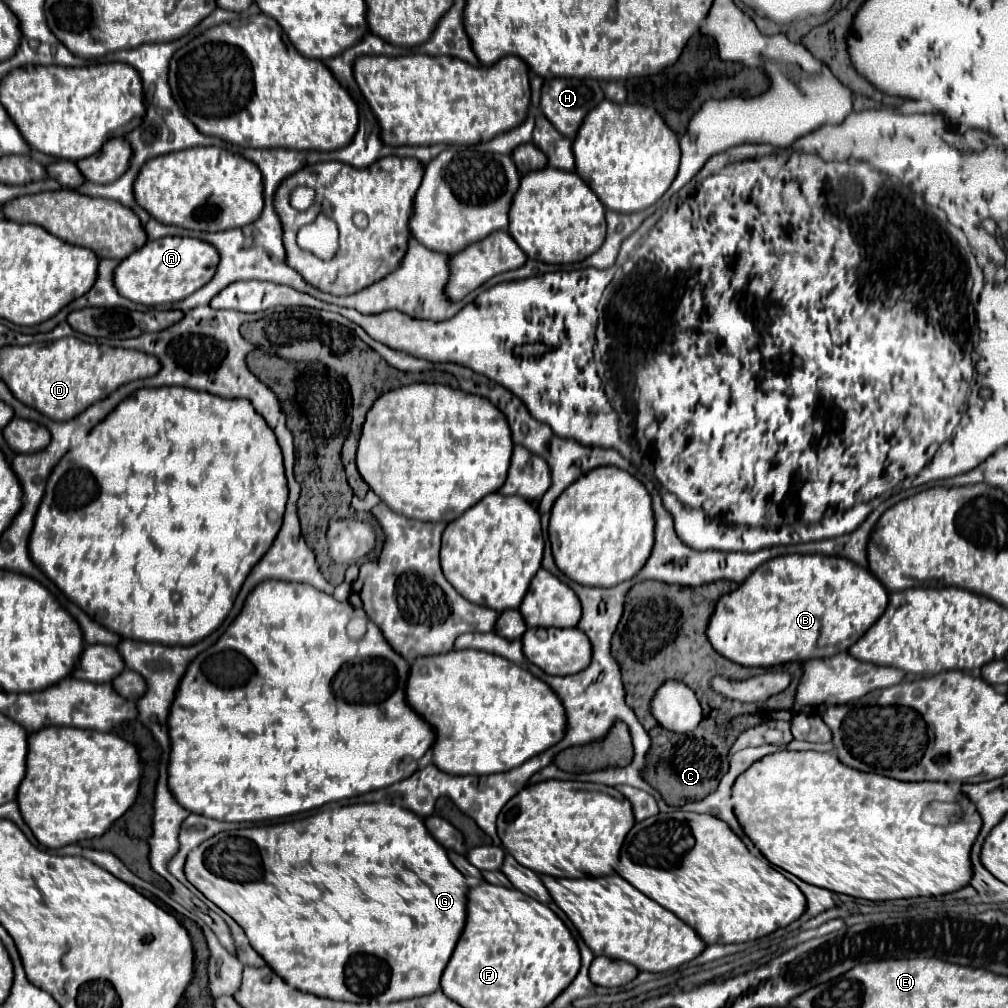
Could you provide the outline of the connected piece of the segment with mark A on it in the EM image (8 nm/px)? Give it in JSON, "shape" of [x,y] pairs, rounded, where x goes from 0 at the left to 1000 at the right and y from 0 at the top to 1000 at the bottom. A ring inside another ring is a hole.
{"shape":[[[165,234],[157,238],[147,238],[139,248],[125,254],[113,266],[113,284],[119,294],[143,302],[171,302],[179,300],[187,292],[194,290],[210,272],[214,270],[216,252],[212,244],[196,238],[196,236],[179,236],[179,234]]]}

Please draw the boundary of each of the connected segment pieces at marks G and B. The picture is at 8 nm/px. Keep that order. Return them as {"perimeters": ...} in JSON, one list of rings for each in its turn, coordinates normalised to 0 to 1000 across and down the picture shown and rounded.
{"perimeters":[[[[365,796],[365,798],[347,798],[337,802],[325,802],[313,806],[304,812],[294,812],[288,815],[236,821],[218,825],[206,833],[202,833],[196,841],[192,841],[183,857],[183,867],[187,875],[190,875],[208,895],[212,895],[218,903],[238,915],[238,921],[248,933],[248,938],[262,950],[262,954],[288,978],[310,984],[313,988],[321,988],[327,992],[341,994],[395,994],[405,990],[415,990],[421,986],[429,986],[437,980],[437,968],[442,960],[450,938],[458,927],[462,915],[462,885],[464,875],[460,867],[456,867],[450,857],[444,853],[442,841],[437,839],[429,827],[425,827],[421,813],[407,804],[401,804],[391,798],[381,796]]],[[[782,550],[754,560],[732,585],[718,589],[710,597],[706,613],[702,615],[700,631],[706,643],[726,657],[764,663],[839,647],[869,617],[869,613],[873,613],[879,599],[881,587],[863,565],[829,552]]]]}

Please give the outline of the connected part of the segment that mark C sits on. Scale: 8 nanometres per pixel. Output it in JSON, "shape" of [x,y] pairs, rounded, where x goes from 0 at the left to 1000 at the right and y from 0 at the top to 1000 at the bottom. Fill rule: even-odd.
{"shape":[[[698,712],[687,728],[667,728],[655,722],[645,726],[647,740],[641,748],[641,762],[637,772],[657,788],[665,800],[677,800],[687,794],[696,794],[710,784],[714,772],[722,766],[722,738],[710,726],[710,714]]]}

